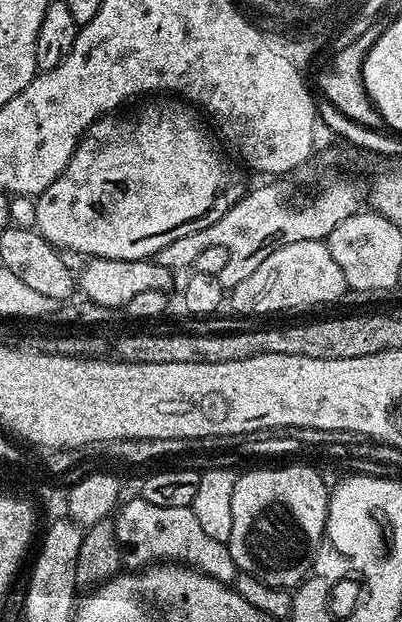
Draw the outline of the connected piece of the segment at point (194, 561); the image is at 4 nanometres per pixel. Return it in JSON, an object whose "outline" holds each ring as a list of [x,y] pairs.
{"outline":[[[140,495],[117,510],[114,530],[122,549],[122,564],[127,570],[141,571],[159,563],[177,563],[207,573],[223,583],[233,582],[239,570],[230,554],[230,546],[220,539],[212,539],[200,528],[191,507],[156,507]]]}

